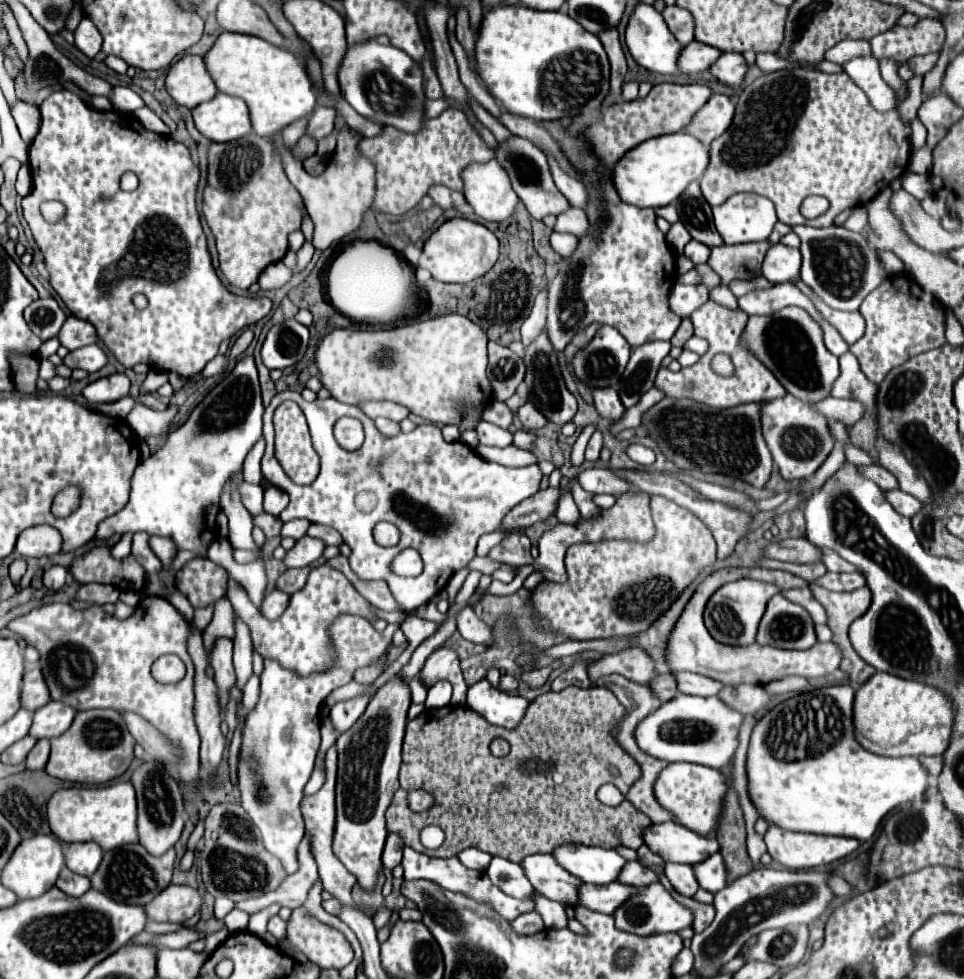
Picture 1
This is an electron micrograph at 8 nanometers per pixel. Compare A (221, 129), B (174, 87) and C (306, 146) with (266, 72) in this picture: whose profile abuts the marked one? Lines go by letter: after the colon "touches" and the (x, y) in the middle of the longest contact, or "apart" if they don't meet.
A: touches (244, 102)
B: touches (210, 75)
C: apart

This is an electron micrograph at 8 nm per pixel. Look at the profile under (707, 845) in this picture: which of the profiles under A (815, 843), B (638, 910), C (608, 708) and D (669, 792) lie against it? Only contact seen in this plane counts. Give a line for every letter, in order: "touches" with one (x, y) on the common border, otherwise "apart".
A: apart
B: apart
C: touches (642, 833)
D: touches (689, 829)

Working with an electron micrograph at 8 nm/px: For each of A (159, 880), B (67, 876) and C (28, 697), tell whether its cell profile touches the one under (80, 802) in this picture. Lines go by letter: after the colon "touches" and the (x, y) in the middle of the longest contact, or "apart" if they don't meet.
A: touches (120, 845)
B: apart
C: apart

